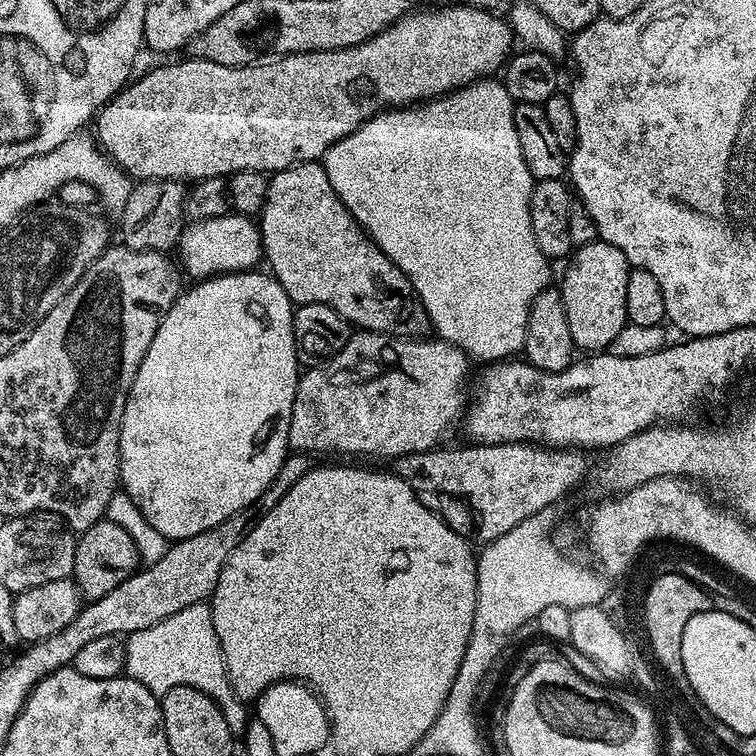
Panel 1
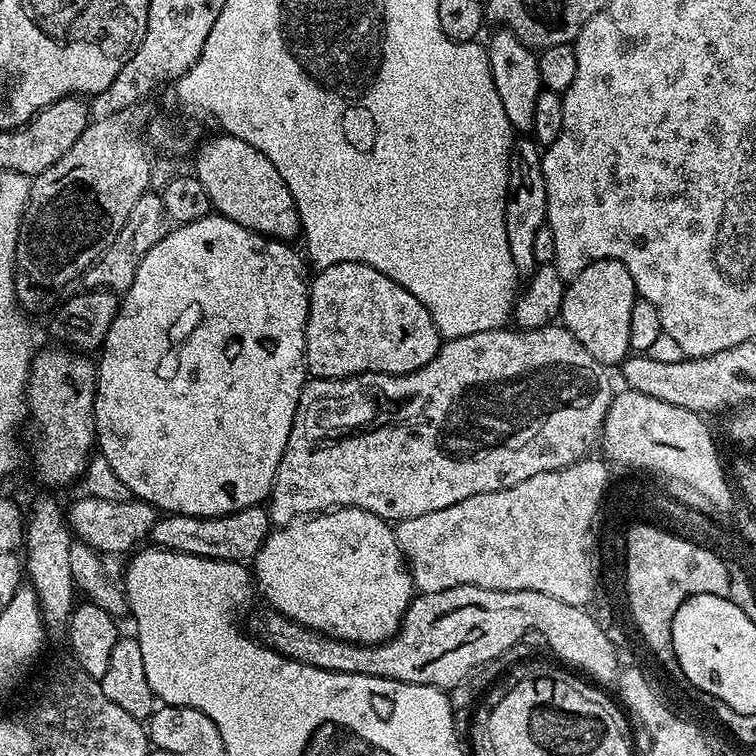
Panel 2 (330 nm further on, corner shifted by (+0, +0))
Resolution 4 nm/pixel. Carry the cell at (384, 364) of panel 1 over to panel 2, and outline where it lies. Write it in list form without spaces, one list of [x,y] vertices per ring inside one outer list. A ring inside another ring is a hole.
[[[553,322],[547,324],[545,328],[517,330],[515,327],[505,326],[494,330],[482,330],[478,334],[466,334],[462,338],[444,340],[434,358],[430,358],[426,366],[401,376],[391,376],[385,372],[359,372],[357,376],[348,376],[345,380],[309,379],[300,392],[294,422],[290,426],[290,438],[282,454],[282,462],[278,462],[278,470],[272,483],[272,494],[266,504],[271,523],[283,526],[292,523],[293,520],[314,516],[334,508],[361,508],[389,522],[399,522],[406,518],[430,514],[434,510],[446,510],[446,506],[454,506],[454,502],[462,502],[462,498],[470,498],[474,494],[486,494],[518,486],[518,482],[526,482],[526,478],[534,478],[534,474],[570,466],[591,453],[588,451],[595,440],[597,443],[608,408],[612,405],[614,387],[612,388],[604,372],[607,372],[605,365],[590,358],[590,354],[586,354],[586,350],[580,345],[578,338],[574,338],[574,334],[570,334],[567,328],[559,323]]]

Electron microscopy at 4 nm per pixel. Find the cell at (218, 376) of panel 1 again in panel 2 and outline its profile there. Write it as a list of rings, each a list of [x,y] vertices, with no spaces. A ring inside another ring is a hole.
[[[209,214],[189,224],[173,227],[162,242],[142,258],[134,282],[123,293],[116,317],[99,349],[94,394],[99,455],[110,462],[114,474],[126,482],[135,499],[144,500],[161,513],[174,516],[226,516],[243,508],[263,505],[271,497],[278,462],[282,462],[300,392],[306,383],[304,331],[308,321],[310,284],[307,279],[303,280],[305,261],[292,247],[291,243],[238,226],[238,222],[227,220],[225,216]]]

